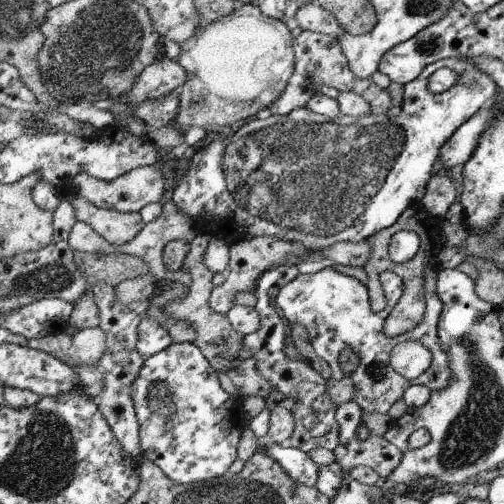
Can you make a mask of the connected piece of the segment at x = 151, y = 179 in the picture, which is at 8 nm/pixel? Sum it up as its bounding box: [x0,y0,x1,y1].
[72,165,166,213]

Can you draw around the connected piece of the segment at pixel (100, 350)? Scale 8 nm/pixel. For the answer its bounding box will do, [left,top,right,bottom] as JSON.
[28,326,107,371]

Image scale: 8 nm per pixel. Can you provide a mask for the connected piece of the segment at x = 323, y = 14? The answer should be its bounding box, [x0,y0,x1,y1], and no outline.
[293,2,345,39]

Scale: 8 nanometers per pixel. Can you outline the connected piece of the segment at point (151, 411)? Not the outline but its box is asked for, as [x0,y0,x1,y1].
[130,343,247,485]

